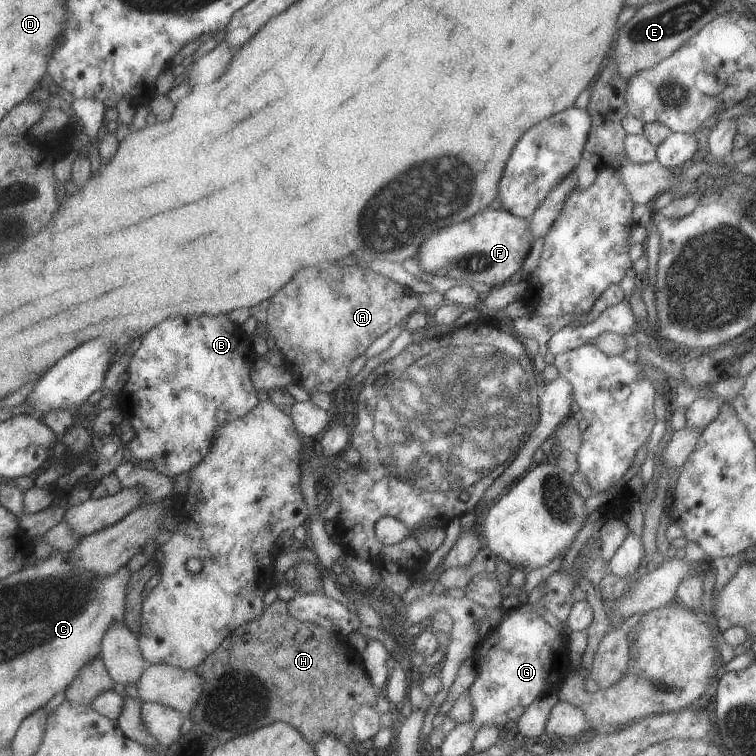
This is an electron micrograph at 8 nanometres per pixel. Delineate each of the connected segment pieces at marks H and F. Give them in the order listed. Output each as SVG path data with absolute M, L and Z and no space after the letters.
M275 599L262 608L257 618L247 621L231 631L215 647L213 652L194 668L204 680L201 694L189 712L192 724L205 734L211 734L223 744L229 739L253 732L275 721L291 725L312 746L324 735L333 735L353 755L356 750L352 716L361 705L374 707L379 690L357 662L357 656L349 656L349 648L334 633L309 621L298 621L286 609L286 602Z
M485 207L482 211L477 211L469 218L456 222L432 232L432 236L427 238L418 246L414 258L418 260L421 270L429 274L453 278L463 284L472 284L478 288L496 288L503 282L509 282L510 276L519 268L529 252L532 236L528 229L526 219L513 216L505 209L494 209Z

